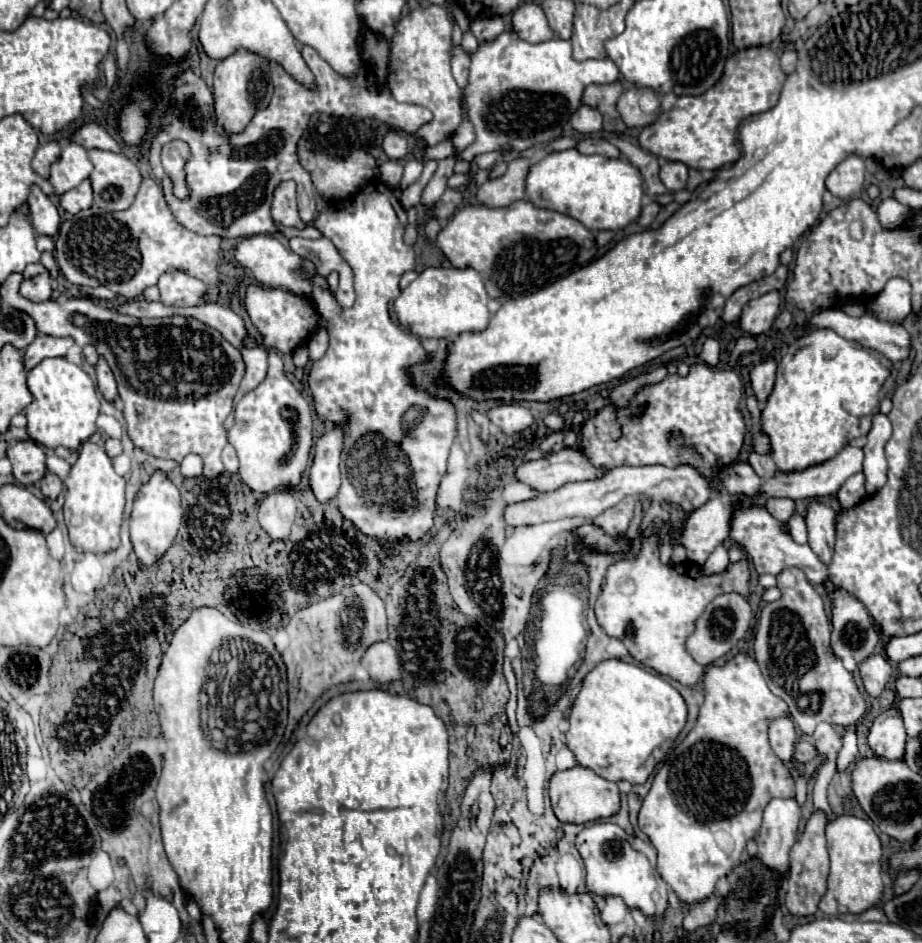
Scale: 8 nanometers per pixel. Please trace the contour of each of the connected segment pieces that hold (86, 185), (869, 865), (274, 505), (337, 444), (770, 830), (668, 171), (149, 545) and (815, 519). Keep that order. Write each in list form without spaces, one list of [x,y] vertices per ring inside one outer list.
[[[84,180],[76,188],[72,188],[70,192],[62,194],[60,196],[60,204],[70,214],[76,214],[80,210],[90,208],[92,206],[92,184],[90,184],[90,180]]]
[[[840,816],[826,828],[828,854],[830,854],[830,876],[828,890],[820,902],[820,910],[826,916],[840,914],[862,914],[882,900],[882,842],[874,828],[856,816]]]
[[[290,492],[268,494],[260,502],[258,522],[272,540],[286,540],[296,518],[296,498]]]
[[[330,428],[314,446],[314,462],[310,470],[310,486],[320,504],[330,502],[340,488],[340,452],[344,446],[344,430]]]
[[[774,798],[764,808],[764,822],[758,836],[762,864],[776,870],[784,880],[788,874],[788,852],[796,842],[802,808],[794,798]]]
[[[666,162],[660,168],[660,180],[670,192],[684,190],[688,184],[688,166],[682,162]]]
[[[156,472],[136,494],[134,508],[130,514],[130,540],[140,566],[152,566],[166,554],[166,550],[172,546],[172,540],[178,534],[178,528],[182,524],[182,514],[184,510],[180,504],[178,488],[168,480],[168,476]]]
[[[814,502],[806,514],[808,526],[808,546],[818,554],[818,558],[828,564],[832,560],[834,536],[836,536],[836,512],[822,504]]]

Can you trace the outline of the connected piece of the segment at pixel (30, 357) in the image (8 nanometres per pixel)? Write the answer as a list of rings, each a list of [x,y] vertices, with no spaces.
[[[38,334],[36,340],[24,350],[24,368],[32,370],[44,358],[66,356],[66,350],[72,344],[74,344],[74,340],[68,340],[68,338],[52,338],[46,334]]]

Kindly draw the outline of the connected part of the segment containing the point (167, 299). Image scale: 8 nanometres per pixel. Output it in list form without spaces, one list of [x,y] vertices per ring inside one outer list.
[[[180,270],[164,274],[158,282],[158,288],[160,300],[168,306],[198,306],[210,292],[208,284]]]

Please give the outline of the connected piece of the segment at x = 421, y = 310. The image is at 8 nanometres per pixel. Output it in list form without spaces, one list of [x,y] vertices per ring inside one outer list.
[[[426,268],[394,300],[398,322],[420,338],[454,338],[462,332],[480,332],[488,326],[488,294],[474,268]]]

